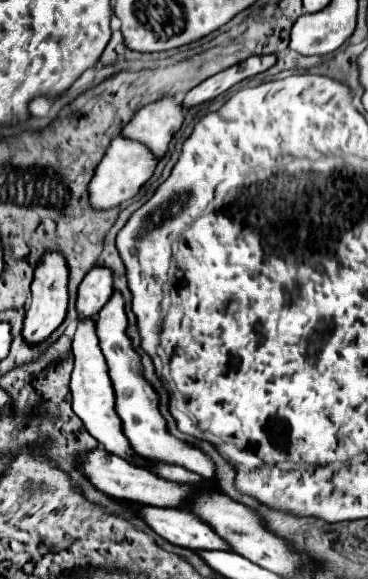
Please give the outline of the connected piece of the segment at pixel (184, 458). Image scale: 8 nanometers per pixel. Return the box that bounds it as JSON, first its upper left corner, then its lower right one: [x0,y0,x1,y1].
[95,294,213,480]

